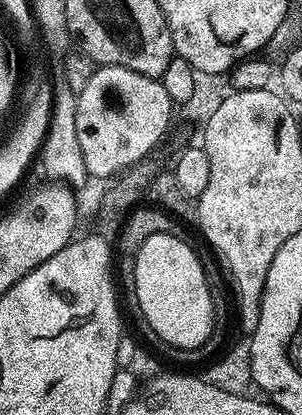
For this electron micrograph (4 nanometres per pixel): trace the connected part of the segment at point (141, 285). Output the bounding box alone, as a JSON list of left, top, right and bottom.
[135,234,214,349]

